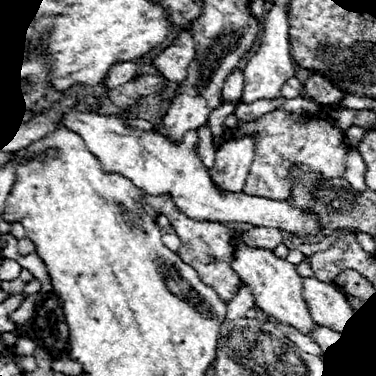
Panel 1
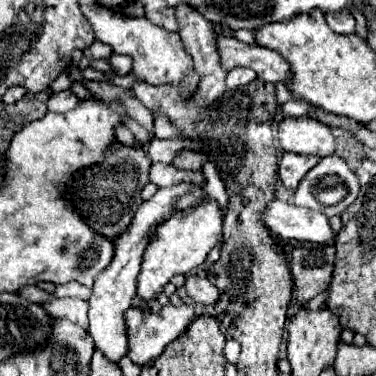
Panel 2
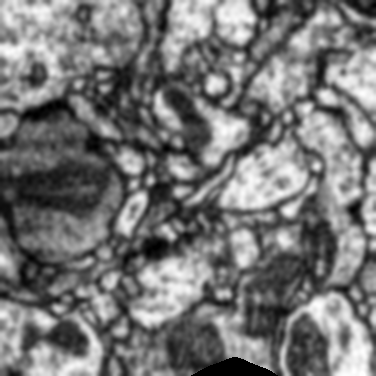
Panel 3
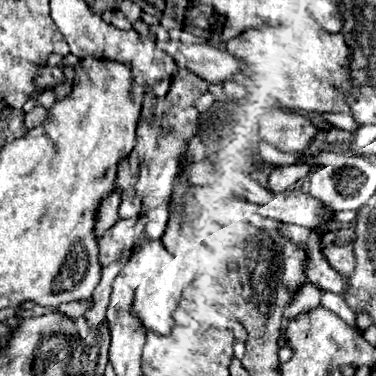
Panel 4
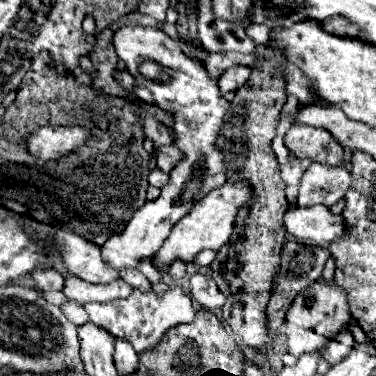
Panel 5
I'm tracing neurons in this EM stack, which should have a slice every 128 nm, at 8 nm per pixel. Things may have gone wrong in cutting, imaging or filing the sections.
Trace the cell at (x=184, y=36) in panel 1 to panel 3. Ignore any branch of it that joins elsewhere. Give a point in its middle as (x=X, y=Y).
(x=336, y=247)

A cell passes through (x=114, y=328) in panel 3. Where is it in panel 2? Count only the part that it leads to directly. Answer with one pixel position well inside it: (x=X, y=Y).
(x=130, y=372)

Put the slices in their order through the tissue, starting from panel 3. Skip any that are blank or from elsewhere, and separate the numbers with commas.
3, 5, 2, 4, 1

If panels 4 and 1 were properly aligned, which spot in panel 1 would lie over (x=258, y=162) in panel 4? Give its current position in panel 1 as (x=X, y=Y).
(x=201, y=100)

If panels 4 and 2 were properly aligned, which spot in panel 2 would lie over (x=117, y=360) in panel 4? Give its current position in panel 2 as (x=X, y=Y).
(x=105, y=362)

